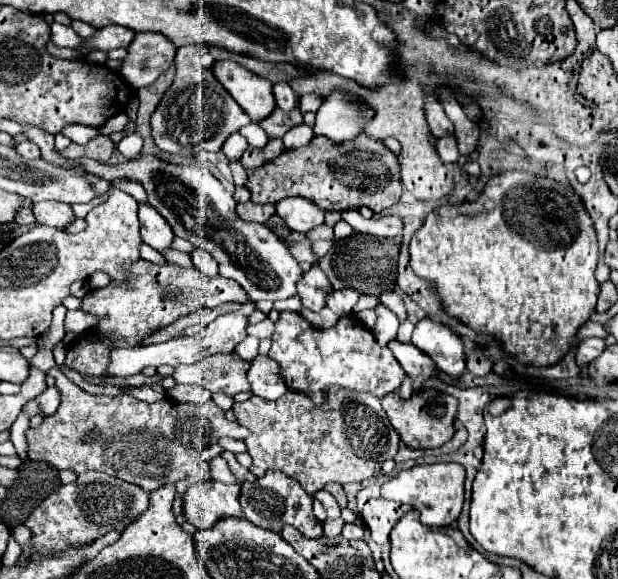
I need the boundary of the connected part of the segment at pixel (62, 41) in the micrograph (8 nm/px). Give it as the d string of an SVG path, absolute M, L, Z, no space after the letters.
M54 22L54 24L52 24L52 42L54 42L56 46L64 46L64 48L74 48L74 50L78 50L84 40L82 40L70 26L62 26L62 24Z

